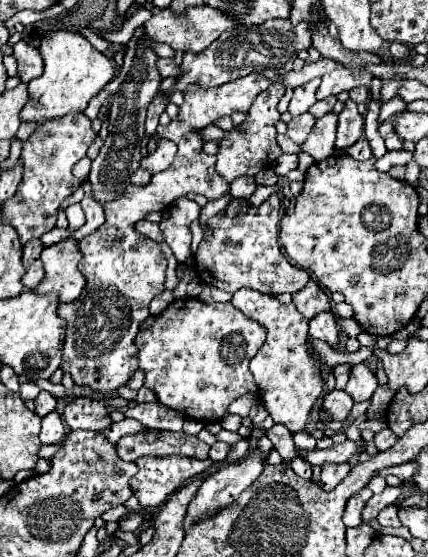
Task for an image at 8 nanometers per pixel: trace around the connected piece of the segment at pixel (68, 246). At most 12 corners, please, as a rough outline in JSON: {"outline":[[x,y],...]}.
{"outline":[[78,240],[44,248],[46,278],[34,292],[74,302],[86,286]]}

